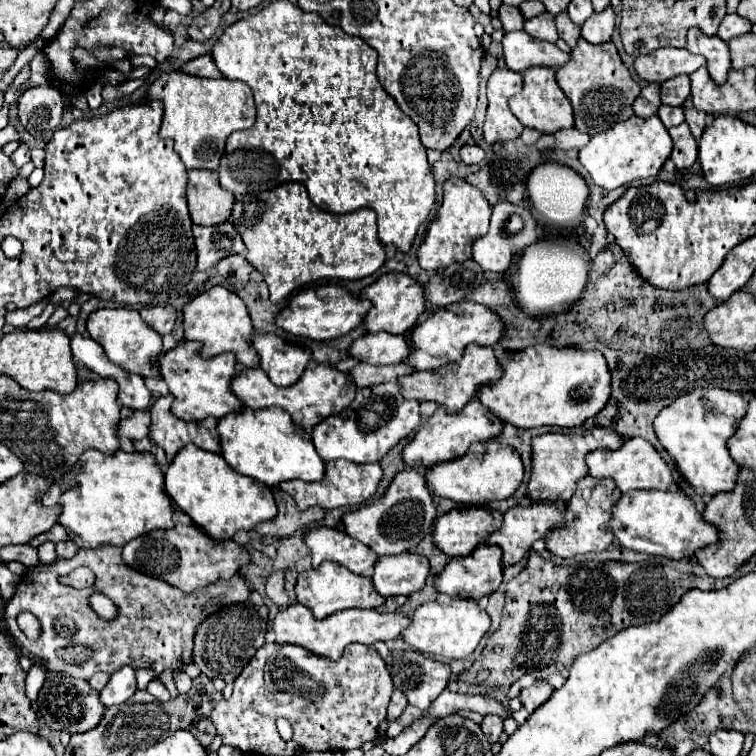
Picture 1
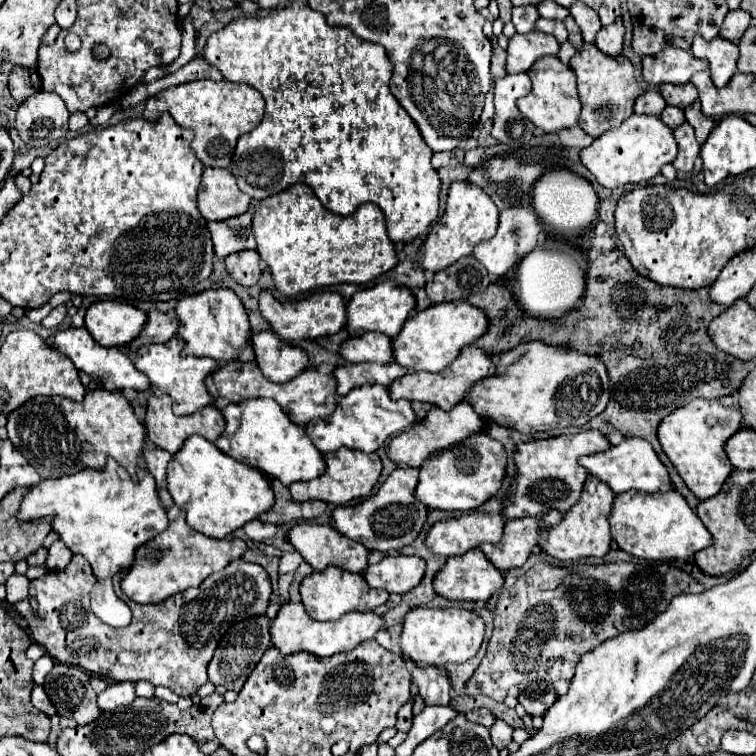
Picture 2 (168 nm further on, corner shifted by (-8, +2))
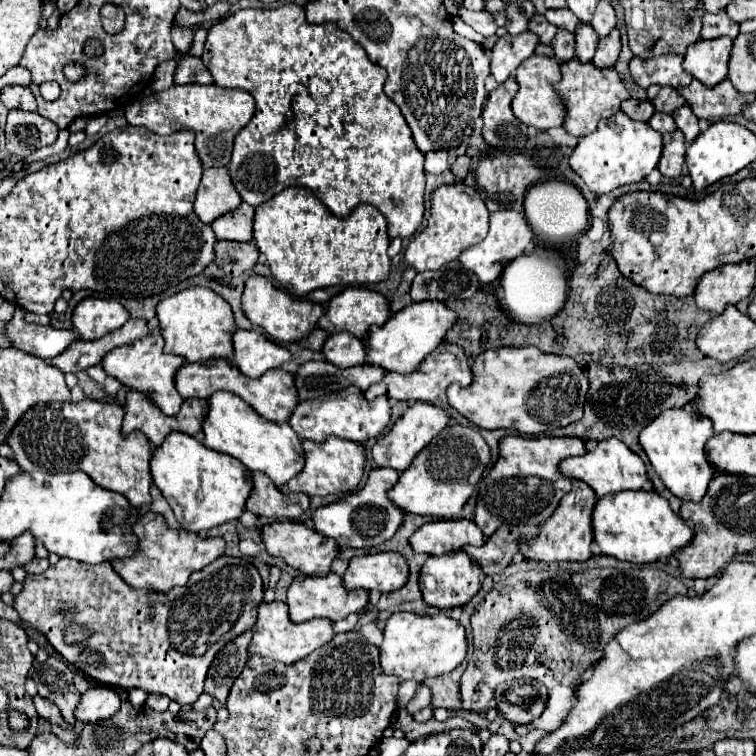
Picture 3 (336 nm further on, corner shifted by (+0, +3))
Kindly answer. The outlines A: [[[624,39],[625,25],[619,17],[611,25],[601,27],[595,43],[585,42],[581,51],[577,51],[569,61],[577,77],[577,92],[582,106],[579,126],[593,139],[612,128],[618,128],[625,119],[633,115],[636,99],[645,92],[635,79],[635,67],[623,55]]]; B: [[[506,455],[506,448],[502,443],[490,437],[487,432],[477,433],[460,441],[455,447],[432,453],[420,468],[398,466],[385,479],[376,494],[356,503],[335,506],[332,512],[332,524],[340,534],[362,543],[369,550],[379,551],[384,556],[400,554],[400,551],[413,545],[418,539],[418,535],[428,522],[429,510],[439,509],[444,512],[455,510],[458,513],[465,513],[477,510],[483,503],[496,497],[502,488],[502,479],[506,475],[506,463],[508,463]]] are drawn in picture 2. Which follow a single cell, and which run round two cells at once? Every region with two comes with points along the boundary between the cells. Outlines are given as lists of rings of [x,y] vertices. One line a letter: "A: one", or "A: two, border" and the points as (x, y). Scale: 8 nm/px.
A: two, border (594, 44), (606, 54), (622, 54)
B: two, border (419, 468), (414, 494), (429, 509)

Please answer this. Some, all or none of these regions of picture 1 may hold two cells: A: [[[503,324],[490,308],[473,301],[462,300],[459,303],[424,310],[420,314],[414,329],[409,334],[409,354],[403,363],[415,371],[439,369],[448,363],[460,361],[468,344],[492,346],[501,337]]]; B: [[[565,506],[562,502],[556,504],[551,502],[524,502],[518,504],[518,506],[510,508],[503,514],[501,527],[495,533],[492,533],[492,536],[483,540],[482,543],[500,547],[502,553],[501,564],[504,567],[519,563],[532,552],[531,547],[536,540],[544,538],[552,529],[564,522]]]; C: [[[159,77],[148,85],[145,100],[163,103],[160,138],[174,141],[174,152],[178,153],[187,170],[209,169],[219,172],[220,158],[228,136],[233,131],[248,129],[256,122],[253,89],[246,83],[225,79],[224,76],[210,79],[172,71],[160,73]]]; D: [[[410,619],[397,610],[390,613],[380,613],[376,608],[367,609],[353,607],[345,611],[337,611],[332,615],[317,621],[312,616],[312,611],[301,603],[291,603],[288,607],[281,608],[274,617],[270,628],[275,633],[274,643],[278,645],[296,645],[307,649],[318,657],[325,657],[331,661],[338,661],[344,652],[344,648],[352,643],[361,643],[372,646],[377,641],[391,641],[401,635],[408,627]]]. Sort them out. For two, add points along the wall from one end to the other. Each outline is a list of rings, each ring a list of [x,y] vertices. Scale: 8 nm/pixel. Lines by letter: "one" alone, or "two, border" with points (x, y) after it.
A: one
B: one
C: one
D: one

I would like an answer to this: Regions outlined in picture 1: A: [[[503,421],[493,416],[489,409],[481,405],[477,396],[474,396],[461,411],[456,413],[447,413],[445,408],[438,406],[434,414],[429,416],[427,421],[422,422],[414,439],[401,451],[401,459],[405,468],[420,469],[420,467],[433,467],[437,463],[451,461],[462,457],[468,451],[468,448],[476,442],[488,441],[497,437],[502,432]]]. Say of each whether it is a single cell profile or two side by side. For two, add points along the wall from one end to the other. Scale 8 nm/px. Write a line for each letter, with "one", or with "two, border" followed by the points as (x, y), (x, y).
A: one

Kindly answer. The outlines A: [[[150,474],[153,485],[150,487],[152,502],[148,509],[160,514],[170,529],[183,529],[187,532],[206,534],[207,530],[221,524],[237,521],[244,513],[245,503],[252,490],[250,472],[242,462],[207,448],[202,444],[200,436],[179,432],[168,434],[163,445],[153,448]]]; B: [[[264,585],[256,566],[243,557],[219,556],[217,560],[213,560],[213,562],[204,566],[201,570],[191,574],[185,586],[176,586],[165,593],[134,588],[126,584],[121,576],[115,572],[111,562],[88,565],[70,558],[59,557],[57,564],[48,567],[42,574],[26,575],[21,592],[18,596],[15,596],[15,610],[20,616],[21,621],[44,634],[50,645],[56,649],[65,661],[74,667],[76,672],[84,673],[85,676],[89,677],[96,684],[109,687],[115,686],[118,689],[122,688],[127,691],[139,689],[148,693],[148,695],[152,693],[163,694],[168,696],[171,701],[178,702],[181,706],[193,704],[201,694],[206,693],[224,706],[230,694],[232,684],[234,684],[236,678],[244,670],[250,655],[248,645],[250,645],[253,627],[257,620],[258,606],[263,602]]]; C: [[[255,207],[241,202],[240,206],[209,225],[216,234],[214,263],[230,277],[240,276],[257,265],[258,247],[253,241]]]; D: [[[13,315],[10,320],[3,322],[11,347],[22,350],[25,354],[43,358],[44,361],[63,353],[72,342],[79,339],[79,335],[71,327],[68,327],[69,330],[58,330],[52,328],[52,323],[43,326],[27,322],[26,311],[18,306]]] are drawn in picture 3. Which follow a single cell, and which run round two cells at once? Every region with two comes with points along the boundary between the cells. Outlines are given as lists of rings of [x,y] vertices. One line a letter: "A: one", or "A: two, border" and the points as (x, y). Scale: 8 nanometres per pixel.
A: two, border (153, 485), (165, 499), (181, 528)
B: two, border (252, 629), (245, 630), (233, 638), (213, 658), (206, 672), (203, 692)
C: two, border (217, 240), (235, 240), (252, 241)
D: one

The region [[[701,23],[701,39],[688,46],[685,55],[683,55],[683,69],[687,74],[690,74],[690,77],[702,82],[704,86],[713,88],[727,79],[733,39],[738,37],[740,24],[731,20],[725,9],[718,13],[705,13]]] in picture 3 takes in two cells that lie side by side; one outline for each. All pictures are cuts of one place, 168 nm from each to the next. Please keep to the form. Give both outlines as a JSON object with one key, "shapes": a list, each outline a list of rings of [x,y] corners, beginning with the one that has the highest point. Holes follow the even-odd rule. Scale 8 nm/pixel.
{"shapes":[[[[725,9],[718,13],[705,13],[702,16],[702,28],[700,31],[701,39],[719,38],[719,36],[728,36],[736,39],[739,33],[740,24],[728,17]]],[[[728,36],[693,42],[683,55],[683,69],[704,86],[713,88],[727,79],[732,47],[733,39]]]]}

